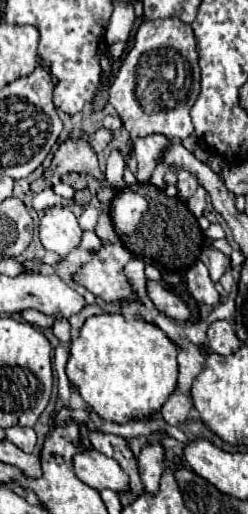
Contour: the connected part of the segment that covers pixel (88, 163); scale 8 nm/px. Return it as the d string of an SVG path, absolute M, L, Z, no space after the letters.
M84 137L66 139L60 145L60 149L56 151L48 171L38 181L34 181L30 187L34 193L40 193L42 189L52 187L54 177L62 177L64 173L72 173L72 171L76 171L76 173L86 171L86 173L92 173L94 177L98 177L100 181L104 181L104 175L98 171L96 153L94 153L92 145L84 141Z

